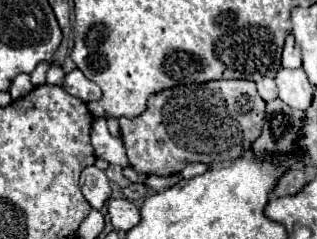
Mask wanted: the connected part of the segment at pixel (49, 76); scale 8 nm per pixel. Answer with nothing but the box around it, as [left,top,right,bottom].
[46,66,65,86]

